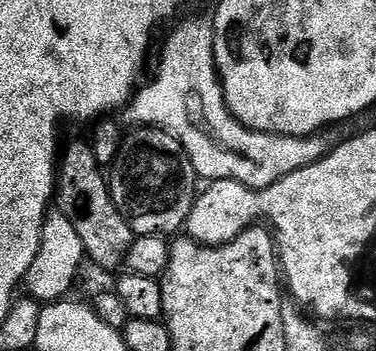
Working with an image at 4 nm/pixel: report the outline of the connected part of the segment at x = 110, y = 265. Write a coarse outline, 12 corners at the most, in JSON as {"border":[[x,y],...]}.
{"border":[[89,142],[61,152],[56,210],[86,259],[117,272],[136,236]]}

